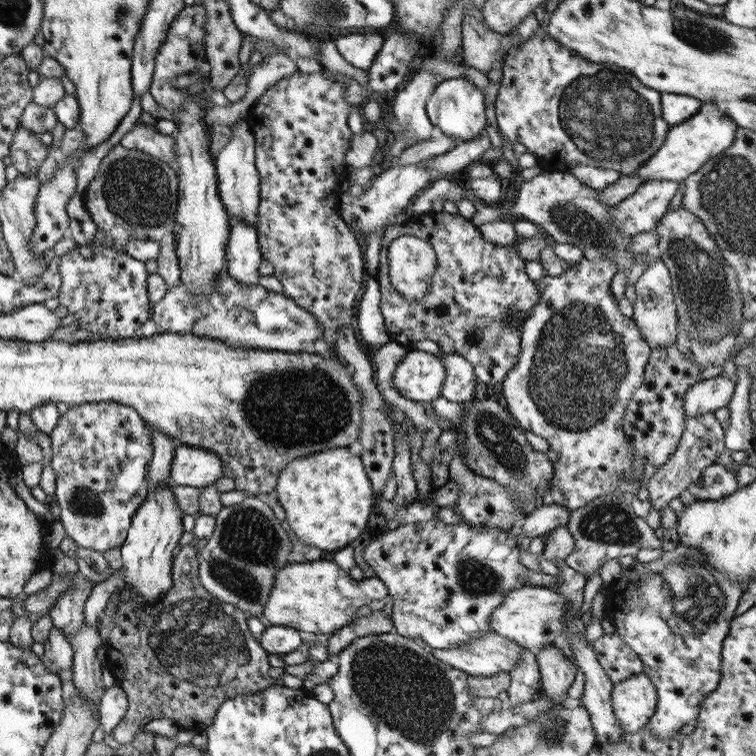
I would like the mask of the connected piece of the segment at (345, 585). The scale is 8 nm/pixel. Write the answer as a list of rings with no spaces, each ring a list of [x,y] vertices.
[[[313,554],[302,563],[290,561],[275,573],[261,620],[266,624],[286,626],[299,632],[329,635],[333,630],[347,625],[355,617],[357,608],[373,600],[381,600],[387,594],[385,584],[377,577],[363,577],[355,581],[329,556],[321,558],[321,555]]]

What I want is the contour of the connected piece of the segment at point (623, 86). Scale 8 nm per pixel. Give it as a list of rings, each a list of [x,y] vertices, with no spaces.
[[[539,28],[521,44],[509,47],[504,55],[501,74],[497,94],[494,98],[494,113],[495,122],[497,122],[500,135],[502,136],[502,148],[506,142],[509,144],[519,142],[519,144],[525,146],[526,152],[534,154],[538,160],[551,160],[553,165],[549,166],[549,171],[569,173],[571,167],[582,164],[583,166],[615,170],[621,176],[631,174],[638,166],[647,162],[652,154],[658,151],[671,127],[660,112],[660,93],[657,90],[650,89],[641,84],[630,72],[617,65],[587,62],[587,59],[583,58],[579,53],[576,53],[569,47],[564,47],[561,43],[555,42],[548,34],[542,33]]]

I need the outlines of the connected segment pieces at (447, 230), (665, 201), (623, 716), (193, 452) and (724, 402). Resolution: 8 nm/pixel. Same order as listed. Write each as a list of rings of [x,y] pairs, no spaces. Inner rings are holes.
[[[425,212],[416,219],[403,225],[385,227],[379,246],[379,267],[375,281],[380,292],[379,310],[381,312],[386,333],[390,340],[407,348],[418,340],[433,340],[440,349],[441,356],[457,354],[474,367],[475,381],[497,386],[517,360],[520,353],[520,335],[528,310],[537,304],[538,292],[535,281],[525,272],[525,261],[519,257],[517,243],[500,246],[486,242],[476,228],[467,219],[456,214]],[[400,236],[412,236],[427,242],[435,254],[435,272],[430,280],[429,290],[419,300],[405,300],[391,286],[387,267],[387,246],[391,240]]]
[[[649,180],[615,207],[610,208],[613,226],[631,237],[654,230],[659,220],[668,212],[669,204],[677,192],[678,183],[671,180]]]
[[[642,673],[613,685],[610,698],[612,713],[625,734],[644,728],[657,703],[655,688]]]
[[[189,445],[174,447],[169,466],[170,480],[175,485],[203,488],[224,476],[221,460],[207,449]]]
[[[719,375],[692,384],[682,400],[684,418],[697,418],[717,408],[727,407],[734,384],[732,380]]]

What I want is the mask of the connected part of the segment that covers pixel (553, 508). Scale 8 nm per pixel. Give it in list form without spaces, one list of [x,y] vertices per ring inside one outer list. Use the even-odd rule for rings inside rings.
[[[547,502],[523,516],[521,533],[527,538],[539,537],[545,532],[557,528],[560,524],[566,524],[570,511],[558,504]]]

